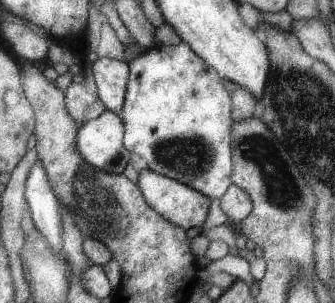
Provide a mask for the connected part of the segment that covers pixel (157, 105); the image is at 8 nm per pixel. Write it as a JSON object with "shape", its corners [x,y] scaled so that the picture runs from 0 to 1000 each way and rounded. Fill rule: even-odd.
{"shape":[[[543,135],[534,149],[469,149],[454,162],[439,162],[436,172],[424,172],[418,185],[388,198],[388,257],[379,284],[379,310],[376,310],[376,337],[367,350],[364,370],[358,370],[358,383],[367,389],[373,403],[373,449],[370,449],[370,475],[379,492],[397,512],[406,505],[412,515],[439,528],[439,548],[448,561],[466,564],[472,574],[499,581],[510,591],[525,591],[531,601],[549,604],[555,614],[579,617],[588,630],[597,630],[603,640],[612,640],[624,657],[645,660],[645,653],[663,653],[669,637],[693,614],[693,574],[699,561],[699,525],[693,525],[693,442],[696,442],[696,413],[701,399],[696,396],[696,343],[693,343],[693,310],[684,307],[684,297],[669,277],[669,257],[660,257],[657,244],[648,231],[639,231],[630,218],[618,215],[615,198],[597,191],[597,182],[588,182],[582,168],[570,162],[570,152],[561,142]]]}

